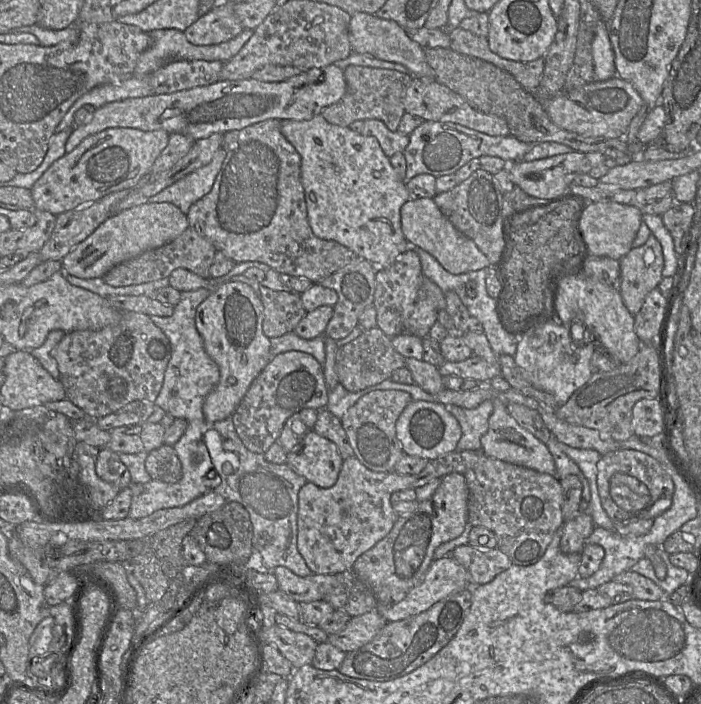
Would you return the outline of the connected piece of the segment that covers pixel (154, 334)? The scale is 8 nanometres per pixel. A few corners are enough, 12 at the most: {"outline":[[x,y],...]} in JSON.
{"outline":[[150,317],[65,333],[66,398],[97,420],[154,402],[171,345]]}

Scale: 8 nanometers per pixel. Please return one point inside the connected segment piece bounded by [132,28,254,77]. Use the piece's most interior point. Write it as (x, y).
(168, 45)

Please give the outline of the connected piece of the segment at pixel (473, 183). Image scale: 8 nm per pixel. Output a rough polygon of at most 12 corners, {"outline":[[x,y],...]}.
{"outline":[[480,168],[433,198],[501,270],[508,228],[494,175]]}

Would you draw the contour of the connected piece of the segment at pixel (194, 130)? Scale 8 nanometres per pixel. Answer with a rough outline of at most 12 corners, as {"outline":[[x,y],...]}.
{"outline":[[344,70],[281,82],[218,80],[127,98],[73,127],[71,152],[107,128],[197,141],[268,119],[310,120],[346,92]]}

